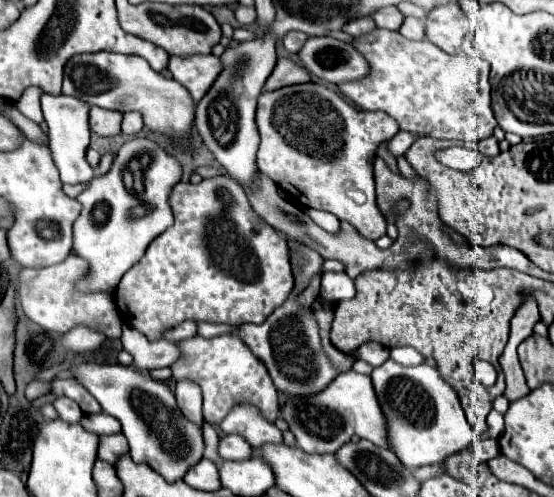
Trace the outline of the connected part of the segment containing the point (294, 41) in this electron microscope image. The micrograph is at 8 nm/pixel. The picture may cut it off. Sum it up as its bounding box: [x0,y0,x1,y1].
[282,31,308,53]

